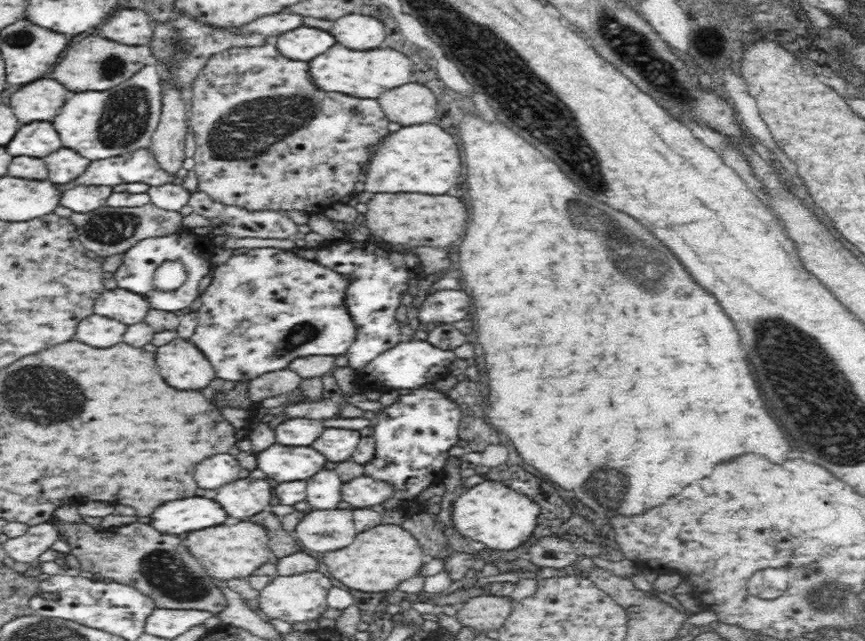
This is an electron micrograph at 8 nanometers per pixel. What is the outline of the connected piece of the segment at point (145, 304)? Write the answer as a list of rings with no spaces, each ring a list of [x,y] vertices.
[[[122,288],[105,290],[96,298],[94,311],[100,316],[114,318],[127,327],[144,322],[152,308],[145,296]]]

